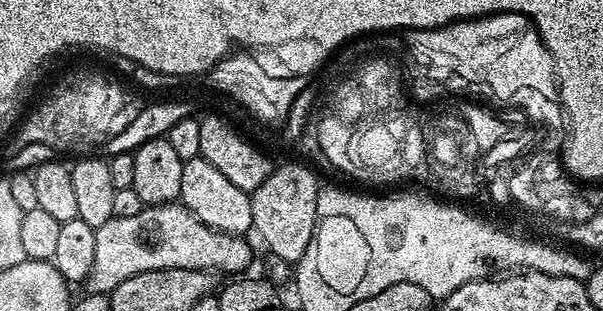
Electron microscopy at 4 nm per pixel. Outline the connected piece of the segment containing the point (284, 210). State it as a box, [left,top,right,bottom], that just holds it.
[251,165,317,263]

